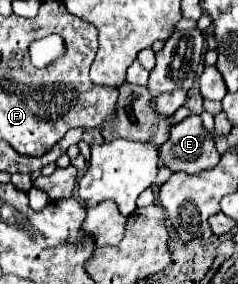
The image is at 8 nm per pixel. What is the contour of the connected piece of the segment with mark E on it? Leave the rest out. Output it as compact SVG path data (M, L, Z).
M189 115L171 127L169 141L159 147L159 157L161 165L175 173L199 173L213 169L221 159L211 133L203 127L199 115Z

